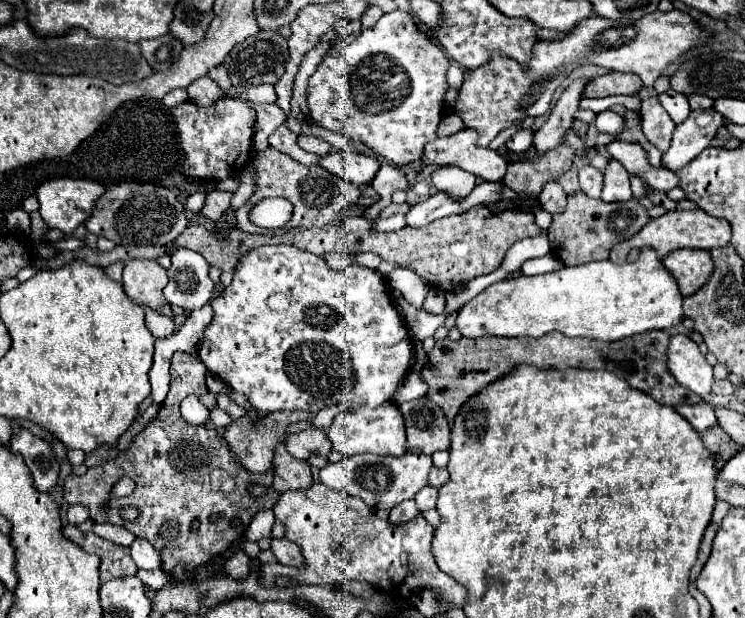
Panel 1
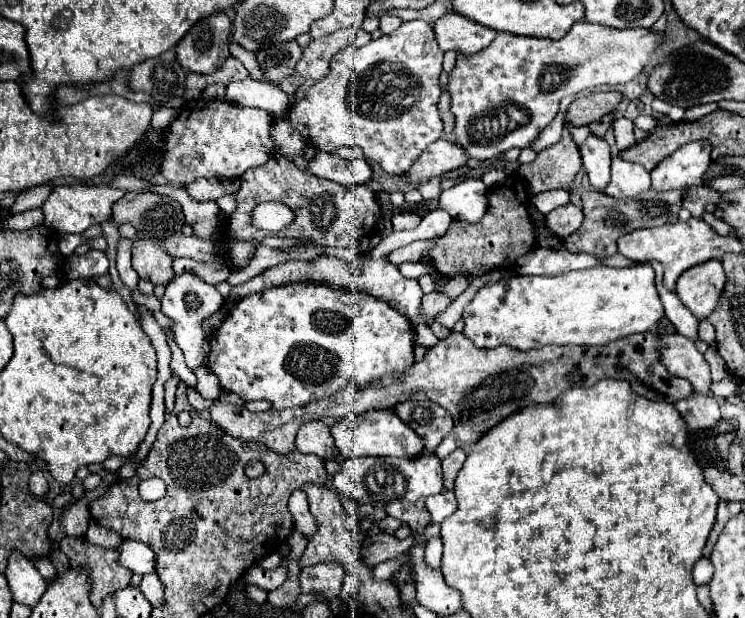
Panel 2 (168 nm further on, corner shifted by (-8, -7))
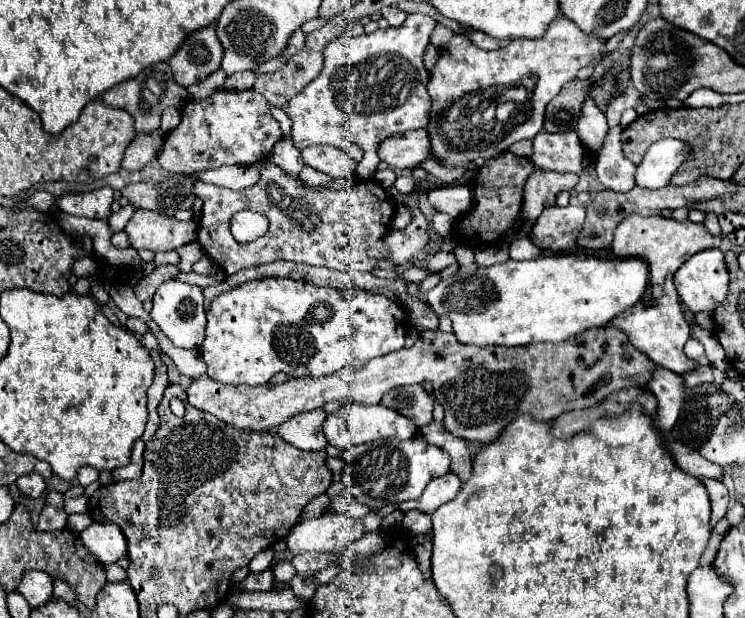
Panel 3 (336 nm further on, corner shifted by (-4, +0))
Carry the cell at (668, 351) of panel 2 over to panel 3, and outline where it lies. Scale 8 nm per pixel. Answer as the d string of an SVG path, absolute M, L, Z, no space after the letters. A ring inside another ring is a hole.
M661 215L653 217L625 217L621 225L615 229L615 239L611 243L611 249L617 257L641 257L643 261L649 263L649 275L651 275L651 291L653 291L653 305L637 305L621 313L613 325L625 331L631 339L631 343L651 357L657 365L685 375L695 369L699 369L699 363L695 359L689 359L683 353L683 347L689 339L689 323L683 317L681 305L679 305L679 295L673 285L673 275L677 269L695 253L705 251L705 249L717 249L721 245L721 235L711 235L703 223L691 223L691 221L675 221L667 219Z

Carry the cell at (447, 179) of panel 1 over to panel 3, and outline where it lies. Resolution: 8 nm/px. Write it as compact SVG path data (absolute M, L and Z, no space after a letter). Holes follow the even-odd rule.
M445 185L431 189L427 193L429 203L435 211L447 213L451 217L463 217L473 209L473 193L469 185Z

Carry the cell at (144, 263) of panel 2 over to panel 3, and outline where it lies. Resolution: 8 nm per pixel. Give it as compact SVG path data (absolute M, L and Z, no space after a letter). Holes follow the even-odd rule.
M137 209L127 223L125 233L129 235L129 245L135 251L147 249L153 253L163 253L191 243L197 237L197 223L177 221L175 217Z

